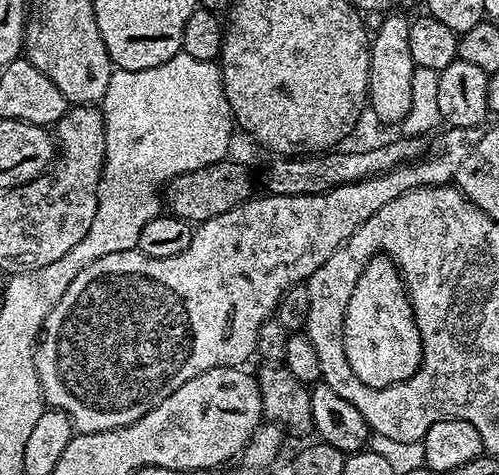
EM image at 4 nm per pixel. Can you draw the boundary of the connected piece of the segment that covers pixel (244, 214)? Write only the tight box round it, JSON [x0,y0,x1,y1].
[33,128,482,433]

